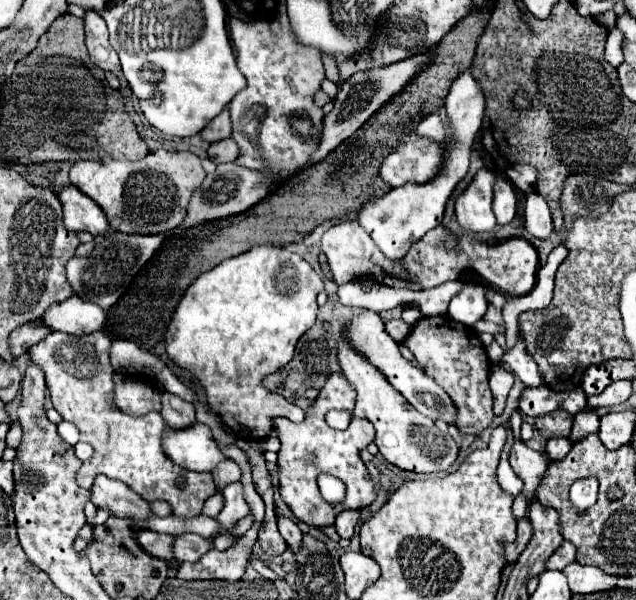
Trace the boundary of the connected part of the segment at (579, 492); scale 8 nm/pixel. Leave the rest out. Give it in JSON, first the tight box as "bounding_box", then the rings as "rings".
{"bounding_box":[570,476,598,512],"rings":[[[588,476],[588,478],[576,480],[572,484],[572,488],[570,488],[570,502],[576,508],[580,508],[580,512],[584,512],[590,506],[594,506],[596,494],[598,494],[598,478],[596,476]]]}

